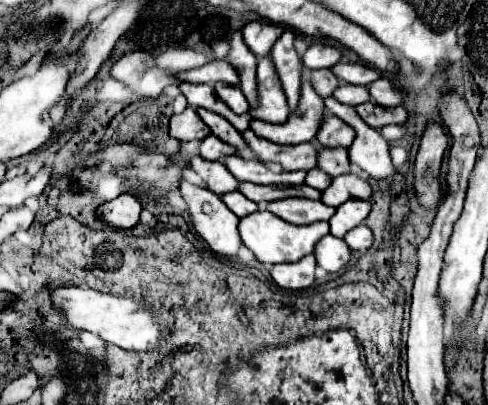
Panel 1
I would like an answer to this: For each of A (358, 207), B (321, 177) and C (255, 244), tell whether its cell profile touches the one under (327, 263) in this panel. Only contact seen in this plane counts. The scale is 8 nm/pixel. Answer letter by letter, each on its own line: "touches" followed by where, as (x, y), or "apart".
A: touches (335, 235)
B: apart
C: touches (318, 241)

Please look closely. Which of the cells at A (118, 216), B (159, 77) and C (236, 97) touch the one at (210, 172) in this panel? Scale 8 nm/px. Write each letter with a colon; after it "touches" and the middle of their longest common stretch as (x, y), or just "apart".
A: apart
B: apart
C: apart

